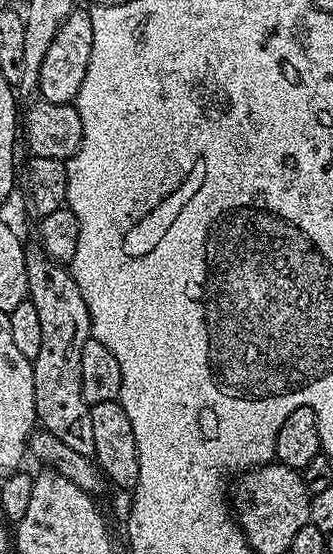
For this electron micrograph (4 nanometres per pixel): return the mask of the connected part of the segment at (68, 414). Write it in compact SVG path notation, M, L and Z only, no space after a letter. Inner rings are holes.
M40 244L26 245L25 259L29 277L28 301L35 304L39 328L43 328L39 356L31 360L37 422L73 451L92 456L95 439L91 429L91 412L83 400L79 384L79 359L83 356L83 344L87 344L91 336L87 304L83 304L81 290L75 284L72 273L62 263L48 258Z

